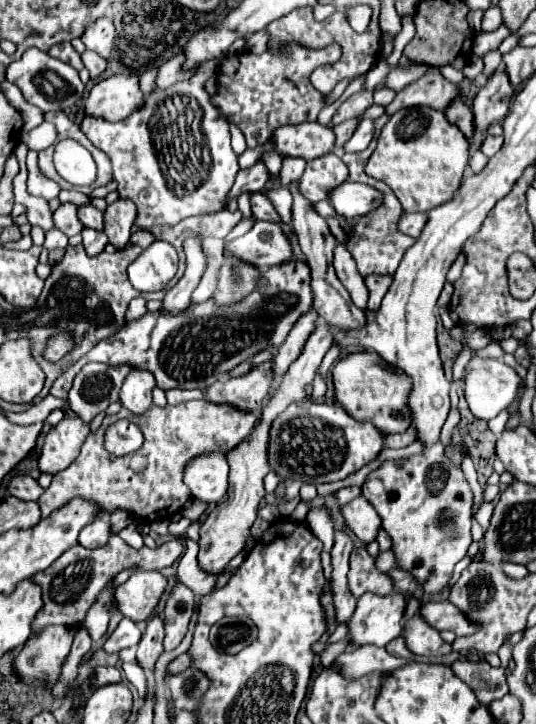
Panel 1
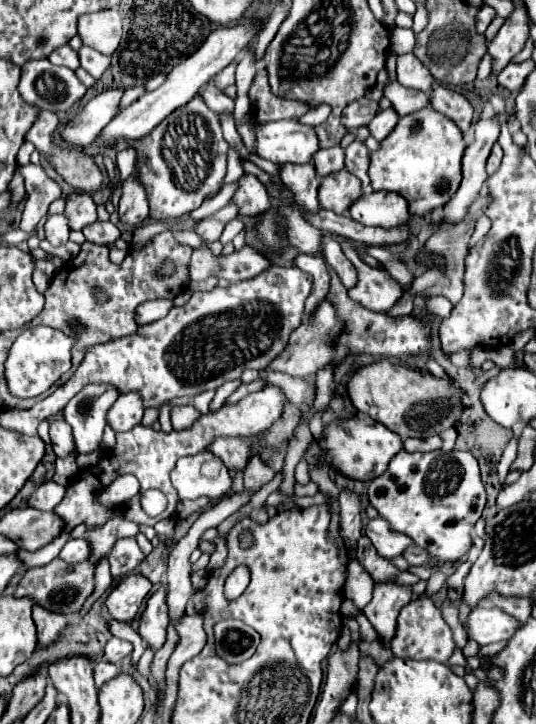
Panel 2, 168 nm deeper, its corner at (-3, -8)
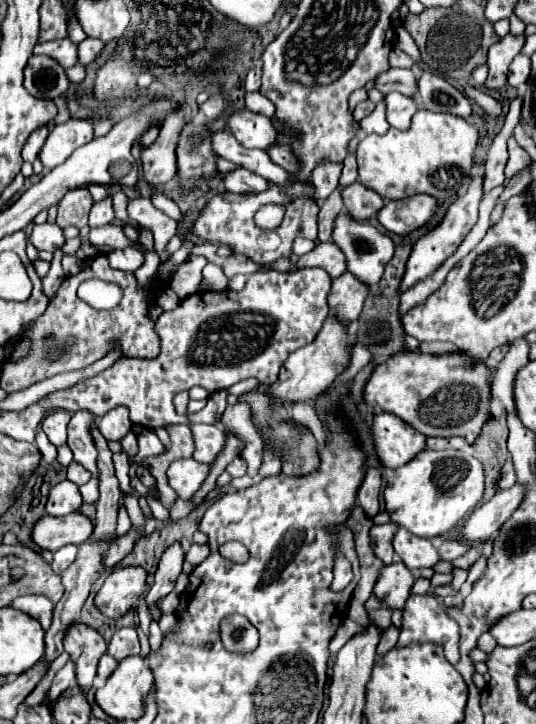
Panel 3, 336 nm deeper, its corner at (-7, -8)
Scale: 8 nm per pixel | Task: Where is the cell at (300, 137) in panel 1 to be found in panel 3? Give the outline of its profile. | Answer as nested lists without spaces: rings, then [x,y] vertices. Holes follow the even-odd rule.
[[[232,111],[228,117],[228,129],[246,147],[268,151],[278,143],[278,127],[272,119],[252,111]]]

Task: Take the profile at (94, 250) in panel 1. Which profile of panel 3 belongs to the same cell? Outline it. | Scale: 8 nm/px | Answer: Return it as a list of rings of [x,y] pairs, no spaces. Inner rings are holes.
[[[112,197],[94,203],[94,209],[90,211],[90,227],[102,227],[110,225],[114,221],[114,211],[112,211]]]

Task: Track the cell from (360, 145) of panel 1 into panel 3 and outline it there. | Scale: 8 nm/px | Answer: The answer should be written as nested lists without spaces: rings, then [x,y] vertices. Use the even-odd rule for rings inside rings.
[[[400,93],[386,95],[386,121],[394,129],[408,129],[412,115],[418,111],[418,103],[410,101],[410,97],[402,97]]]

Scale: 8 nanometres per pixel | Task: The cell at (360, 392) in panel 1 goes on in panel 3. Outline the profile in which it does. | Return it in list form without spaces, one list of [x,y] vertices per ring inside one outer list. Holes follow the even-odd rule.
[[[396,353],[380,363],[364,387],[364,401],[370,407],[380,407],[386,413],[400,417],[426,437],[466,437],[478,435],[484,421],[490,417],[490,377],[488,367],[472,363],[460,355],[430,355],[430,353]]]

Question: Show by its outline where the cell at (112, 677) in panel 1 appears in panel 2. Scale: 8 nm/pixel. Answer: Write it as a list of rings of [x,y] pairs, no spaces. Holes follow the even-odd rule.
[[[100,661],[100,663],[94,665],[94,679],[96,679],[96,687],[98,687],[98,689],[100,689],[106,681],[114,679],[116,675],[118,675],[118,669],[116,669],[116,665],[110,663],[110,661]]]

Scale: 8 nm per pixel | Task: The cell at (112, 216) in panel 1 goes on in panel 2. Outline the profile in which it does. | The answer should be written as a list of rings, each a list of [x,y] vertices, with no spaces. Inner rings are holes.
[[[132,173],[122,183],[122,197],[118,207],[120,221],[124,225],[140,225],[148,217],[148,201],[146,201],[146,189],[138,179],[138,173]]]

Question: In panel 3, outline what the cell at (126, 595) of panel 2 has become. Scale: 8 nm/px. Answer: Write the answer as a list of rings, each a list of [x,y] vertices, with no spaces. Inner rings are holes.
[[[124,567],[110,573],[94,603],[110,619],[126,615],[144,593],[148,573],[142,567]]]

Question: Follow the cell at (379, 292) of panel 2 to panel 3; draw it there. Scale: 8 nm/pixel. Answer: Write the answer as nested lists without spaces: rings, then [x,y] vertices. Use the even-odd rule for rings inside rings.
[[[340,213],[334,221],[334,233],[332,233],[334,243],[344,251],[346,261],[348,261],[348,271],[358,277],[364,285],[368,285],[370,289],[374,289],[384,273],[386,263],[392,259],[394,255],[394,243],[390,237],[386,237],[384,233],[380,233],[376,227],[368,225],[368,223],[358,223],[352,221],[350,217],[346,217],[346,213]]]

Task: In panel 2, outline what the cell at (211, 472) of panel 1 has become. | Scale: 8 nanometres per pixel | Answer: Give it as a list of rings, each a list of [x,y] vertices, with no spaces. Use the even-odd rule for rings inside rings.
[[[210,451],[178,459],[170,479],[180,499],[218,499],[230,491],[232,483],[226,465],[222,465],[222,461],[218,461],[218,457],[214,457]]]

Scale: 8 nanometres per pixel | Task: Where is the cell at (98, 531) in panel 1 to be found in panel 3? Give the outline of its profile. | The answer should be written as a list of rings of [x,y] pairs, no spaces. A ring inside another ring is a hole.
[[[66,545],[66,547],[58,549],[54,553],[54,563],[52,563],[54,573],[62,573],[62,569],[68,569],[74,563],[76,553],[78,553],[78,547],[76,545]]]

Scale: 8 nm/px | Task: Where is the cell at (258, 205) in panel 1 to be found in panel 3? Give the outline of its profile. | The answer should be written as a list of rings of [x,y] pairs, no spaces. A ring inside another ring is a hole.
[[[240,167],[232,173],[224,175],[224,185],[226,191],[234,195],[250,195],[250,193],[262,193],[270,187],[270,183],[264,177],[258,177],[256,173]]]

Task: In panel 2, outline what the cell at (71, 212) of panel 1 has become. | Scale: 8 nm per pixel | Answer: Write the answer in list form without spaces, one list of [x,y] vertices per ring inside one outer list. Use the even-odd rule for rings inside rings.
[[[52,215],[52,217],[46,219],[46,223],[44,223],[44,235],[46,235],[46,241],[50,245],[54,245],[54,247],[64,245],[68,241],[68,233],[70,233],[70,227],[68,227],[66,217]]]

